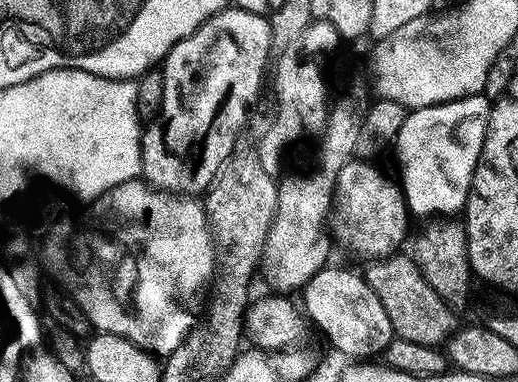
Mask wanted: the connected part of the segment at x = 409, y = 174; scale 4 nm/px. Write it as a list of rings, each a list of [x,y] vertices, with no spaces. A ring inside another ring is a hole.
[[[485,94],[460,96],[446,104],[414,108],[406,115],[395,145],[401,163],[399,180],[414,217],[453,218],[464,213],[489,129],[491,100],[487,97]]]

